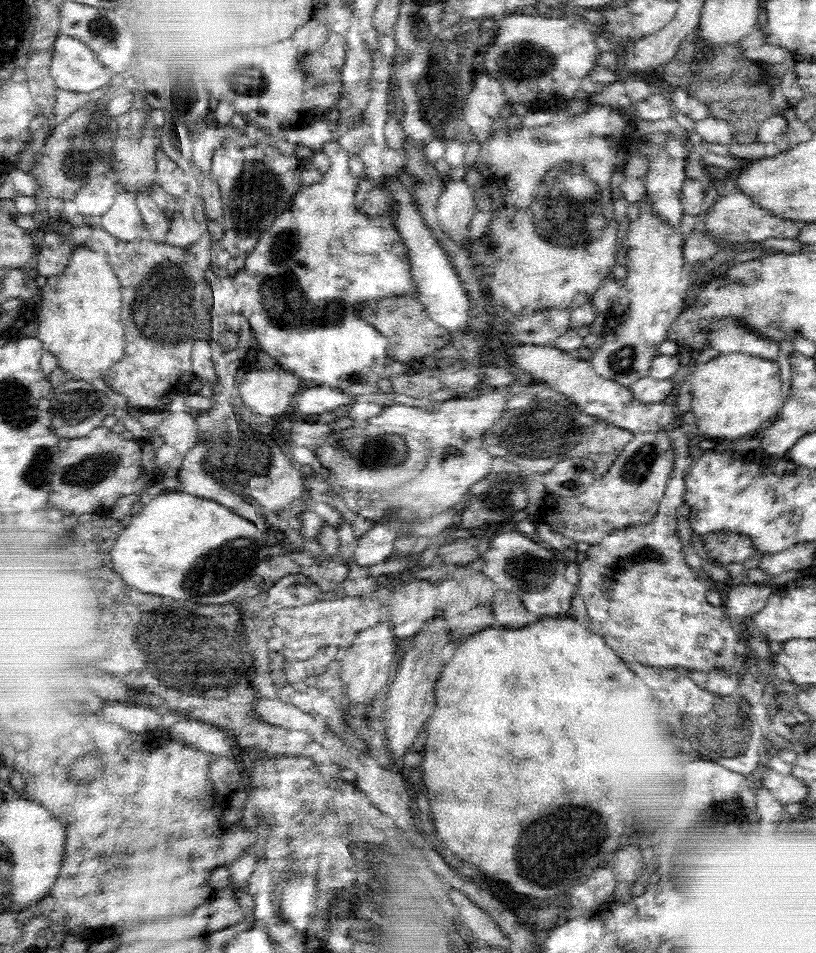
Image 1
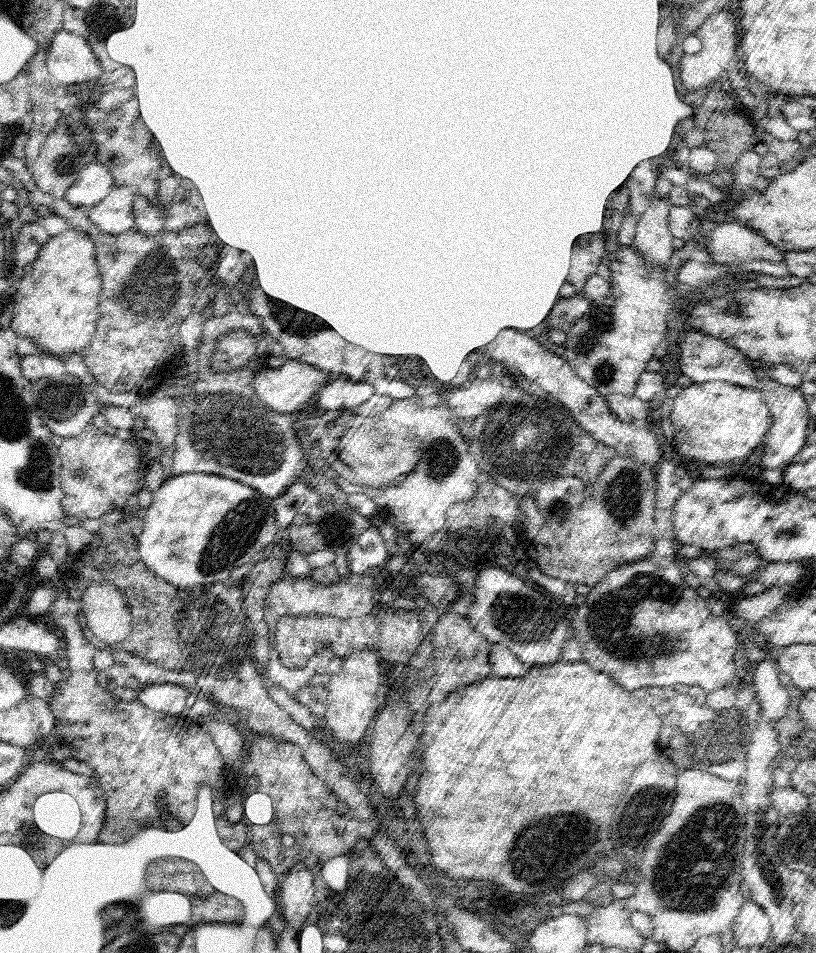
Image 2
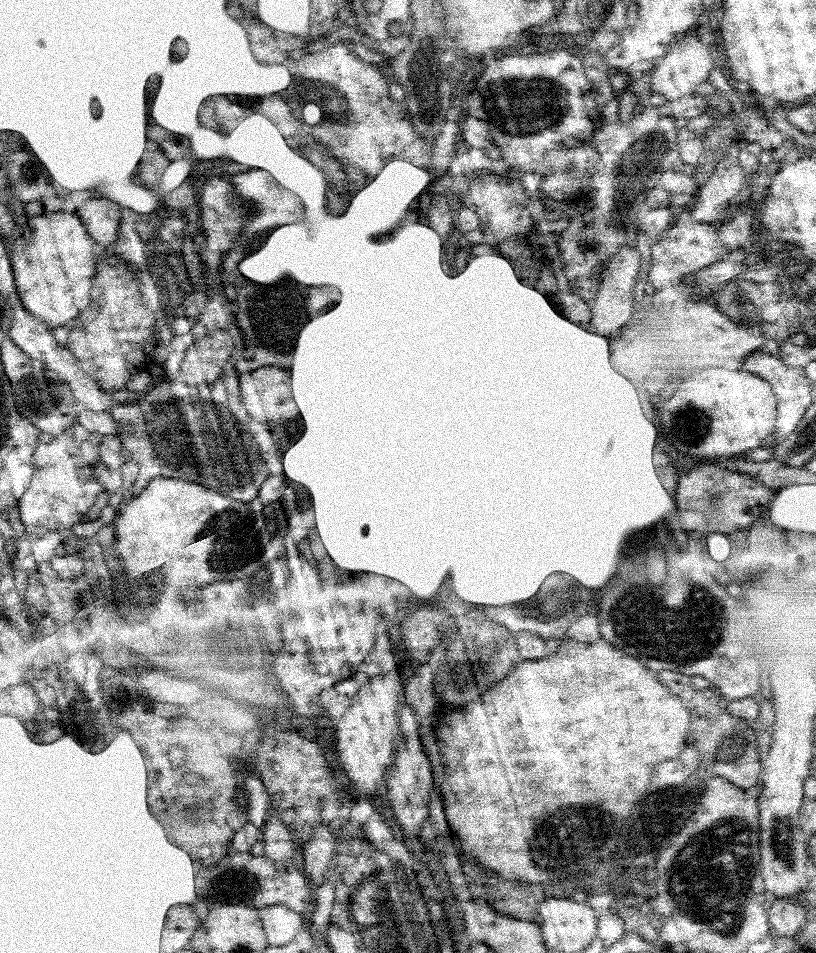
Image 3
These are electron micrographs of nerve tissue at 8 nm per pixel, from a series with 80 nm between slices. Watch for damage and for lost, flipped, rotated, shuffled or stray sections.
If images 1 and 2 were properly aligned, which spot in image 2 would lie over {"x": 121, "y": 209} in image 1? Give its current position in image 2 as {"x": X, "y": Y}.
{"x": 111, "y": 198}

